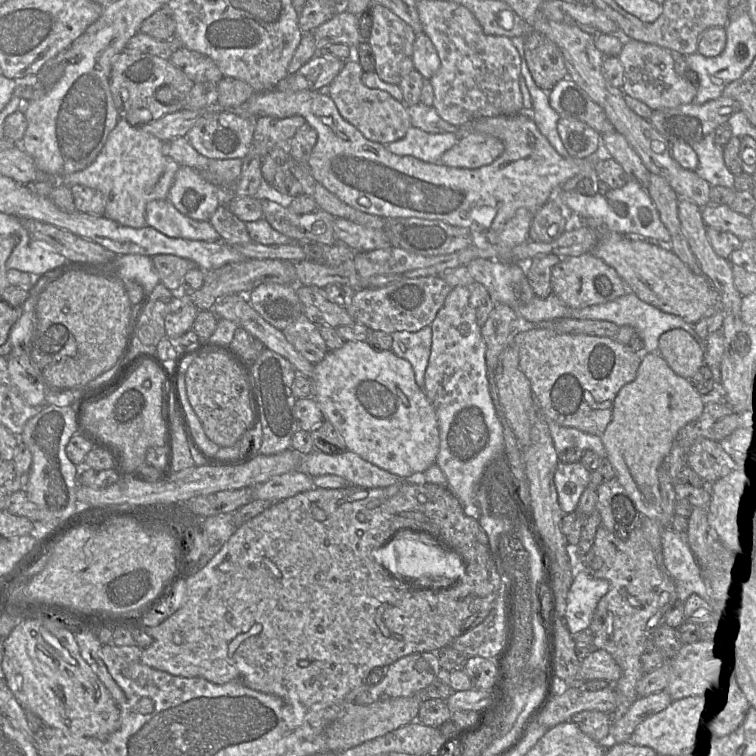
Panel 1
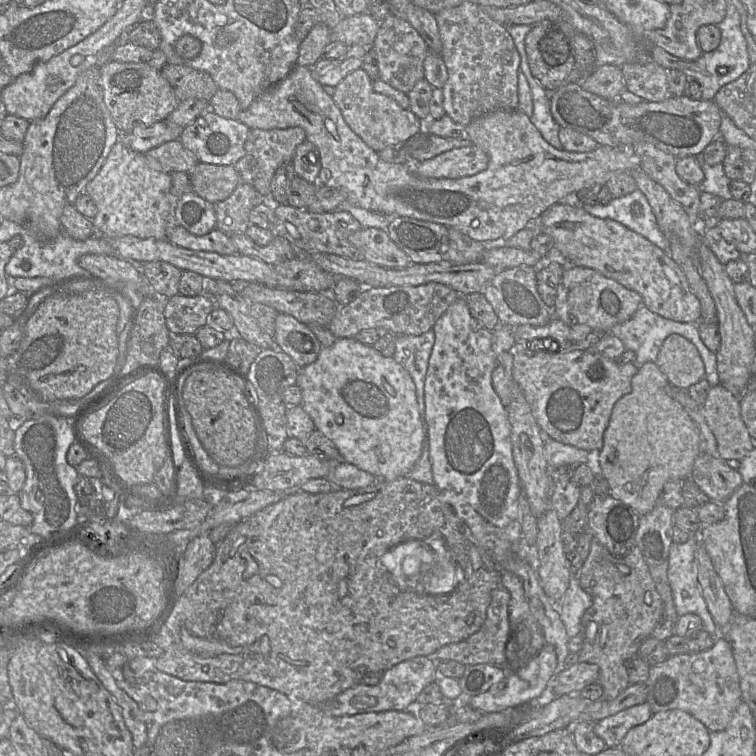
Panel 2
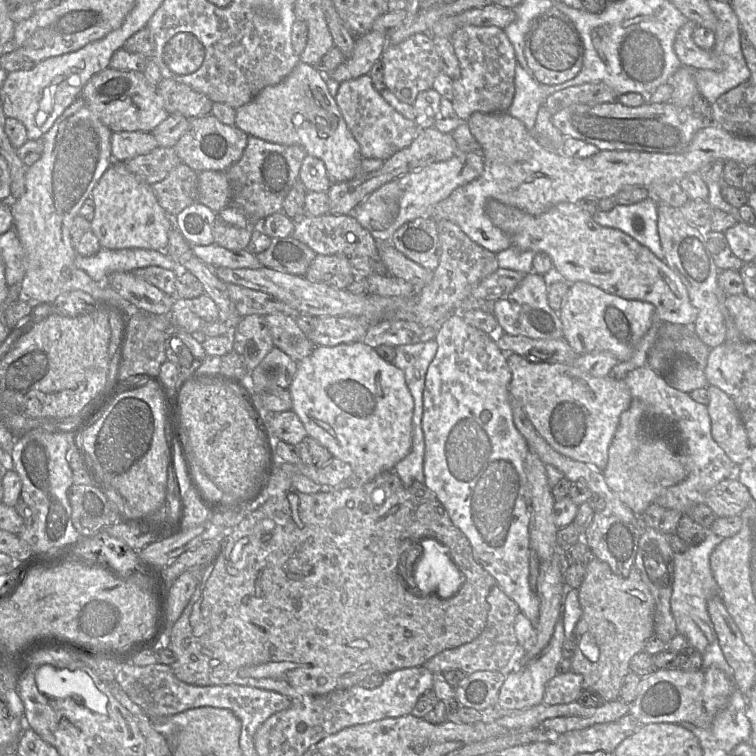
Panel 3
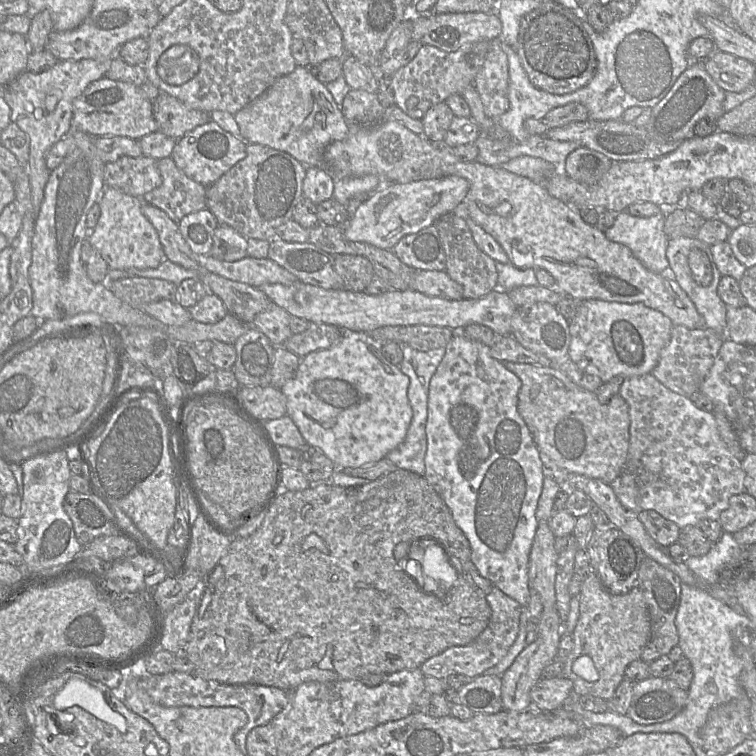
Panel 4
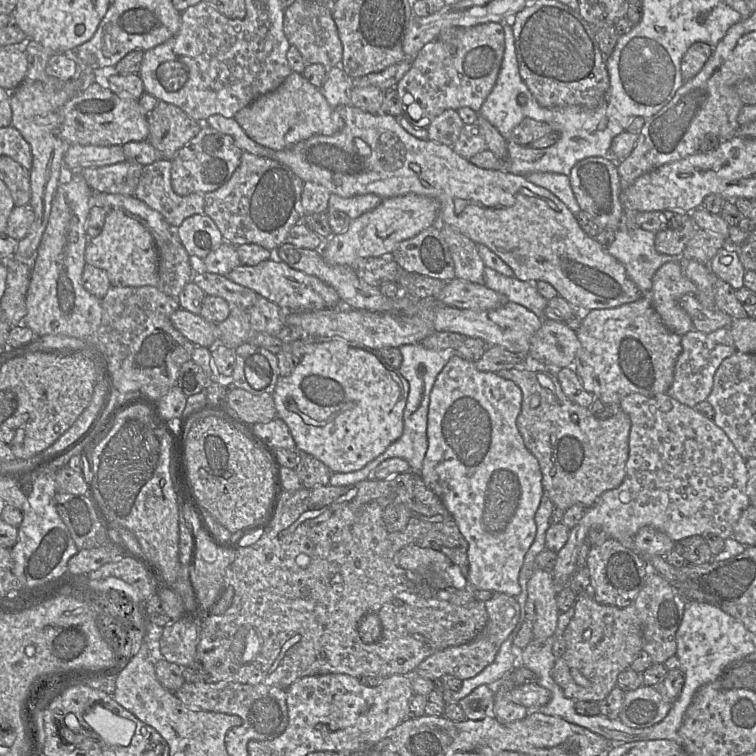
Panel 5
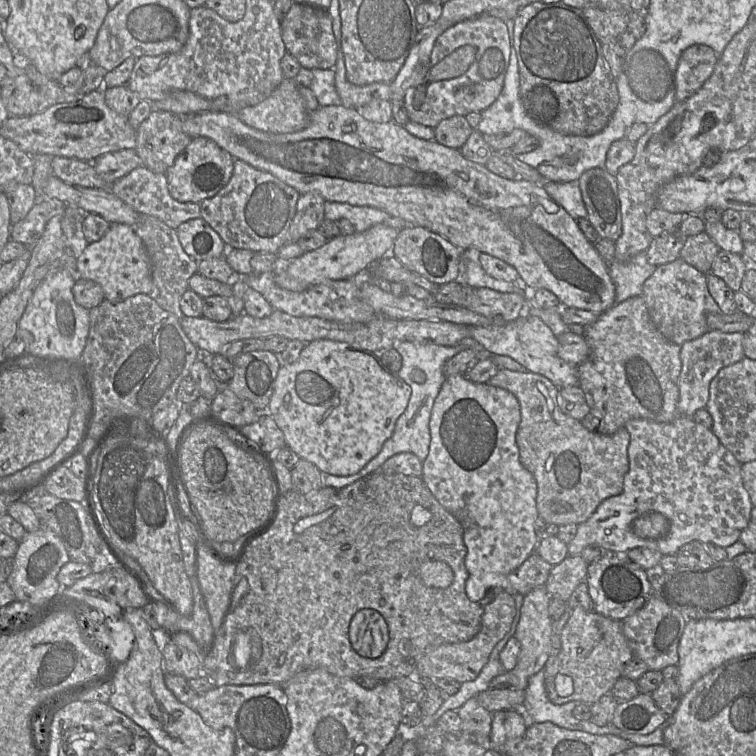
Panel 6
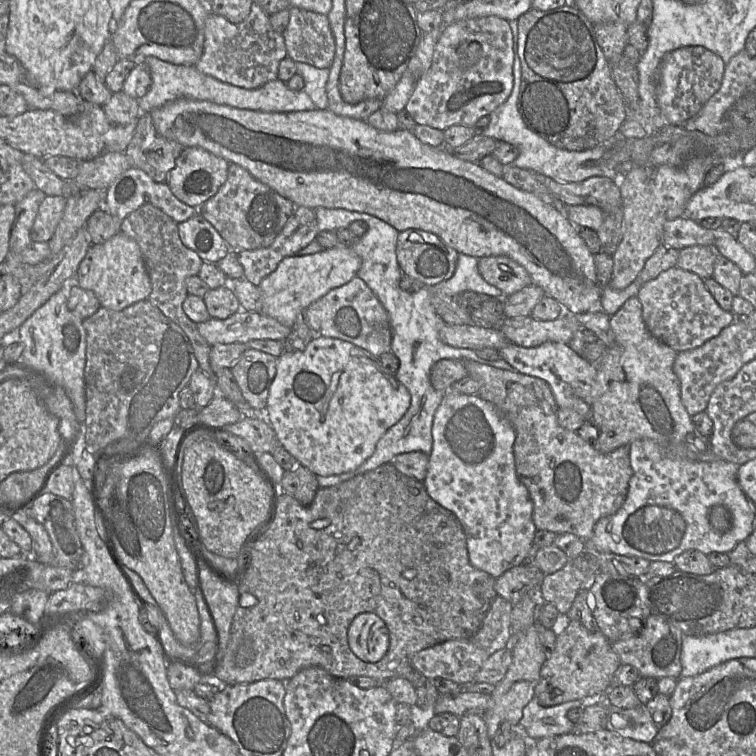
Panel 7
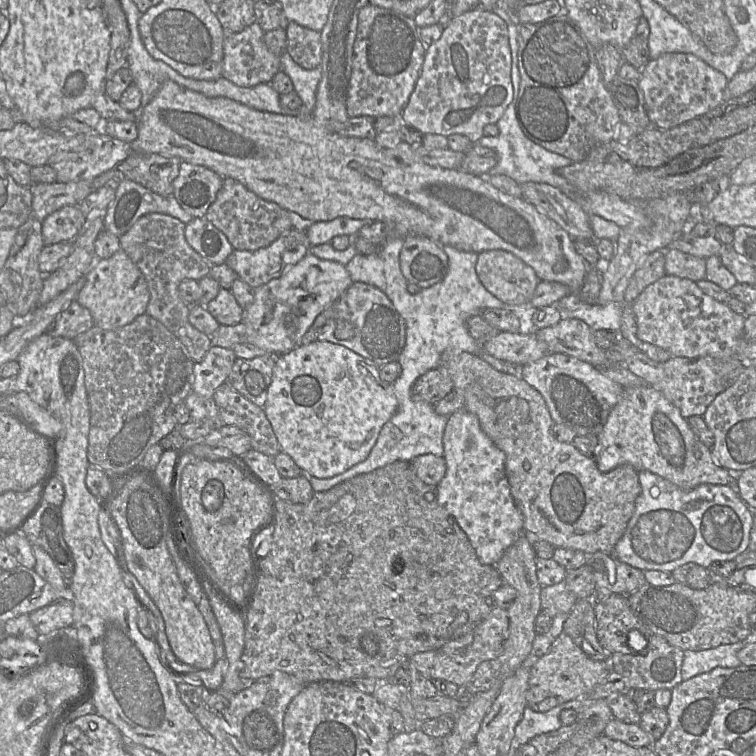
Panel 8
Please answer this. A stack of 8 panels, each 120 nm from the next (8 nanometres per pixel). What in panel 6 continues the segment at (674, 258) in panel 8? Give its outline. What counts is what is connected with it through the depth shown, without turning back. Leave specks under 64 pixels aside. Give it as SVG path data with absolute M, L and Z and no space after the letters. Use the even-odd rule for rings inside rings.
M703 231L686 238L680 251L680 258L703 273L710 273L715 257L720 248Z

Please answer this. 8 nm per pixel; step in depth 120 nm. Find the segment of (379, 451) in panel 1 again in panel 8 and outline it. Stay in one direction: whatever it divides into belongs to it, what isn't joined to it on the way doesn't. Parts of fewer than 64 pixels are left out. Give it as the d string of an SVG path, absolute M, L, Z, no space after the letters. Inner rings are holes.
M316 340L307 345L300 345L286 354L276 355L275 357L276 363L273 369L272 381L268 389L264 411L281 445L282 452L288 454L295 461L303 474L312 475L320 479L332 478L364 461L375 445L382 427L395 414L398 408L398 402L392 384L385 383L380 378L380 367L345 346L320 340Z

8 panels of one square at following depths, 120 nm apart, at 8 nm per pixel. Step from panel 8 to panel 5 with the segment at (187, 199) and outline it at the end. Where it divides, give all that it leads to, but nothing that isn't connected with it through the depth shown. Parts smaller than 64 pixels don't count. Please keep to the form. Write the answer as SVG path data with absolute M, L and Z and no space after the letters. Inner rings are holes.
M207 124L201 125L199 132L181 147L171 160L171 187L173 191L180 196L185 196L192 193L205 194L218 189L231 178L239 166L242 152L229 135L223 134Z

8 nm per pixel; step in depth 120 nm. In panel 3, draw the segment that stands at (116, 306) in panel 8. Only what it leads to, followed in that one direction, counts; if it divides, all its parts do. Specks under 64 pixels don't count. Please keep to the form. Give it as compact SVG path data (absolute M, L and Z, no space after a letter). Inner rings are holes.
M112 162L93 188L90 198L93 200L95 206L91 228L102 248L111 250L142 248L166 252L171 218L159 205L151 186L142 182L128 171L124 162Z

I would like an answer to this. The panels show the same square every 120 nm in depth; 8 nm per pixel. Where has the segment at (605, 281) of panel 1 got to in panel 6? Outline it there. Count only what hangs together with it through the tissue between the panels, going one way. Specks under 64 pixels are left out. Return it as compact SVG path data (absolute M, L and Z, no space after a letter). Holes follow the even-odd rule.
M641 295L614 304L602 312L594 323L584 327L584 338L589 345L590 354L583 363L576 366L578 385L584 393L590 412L600 419L599 433L611 435L631 419L669 423L680 415L678 400L681 346L668 340L655 327Z

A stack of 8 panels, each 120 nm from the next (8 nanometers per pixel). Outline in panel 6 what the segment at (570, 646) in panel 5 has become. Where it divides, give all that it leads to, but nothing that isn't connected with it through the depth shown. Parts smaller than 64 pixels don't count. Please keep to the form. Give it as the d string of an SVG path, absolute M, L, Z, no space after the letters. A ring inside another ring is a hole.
M574 608L572 616L561 630L560 638L560 652L550 657L544 666L547 696L556 705L570 701L594 704L611 692L625 665L633 657L623 633L622 621L605 617L594 610Z

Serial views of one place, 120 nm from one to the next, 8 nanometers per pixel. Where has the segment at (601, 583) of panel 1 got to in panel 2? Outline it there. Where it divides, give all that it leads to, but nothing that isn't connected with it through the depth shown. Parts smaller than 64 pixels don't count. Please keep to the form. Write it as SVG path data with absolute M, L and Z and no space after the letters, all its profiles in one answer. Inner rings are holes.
M572 576L559 603L559 615L569 638L579 634L582 616L592 603L592 596L581 588L578 577Z

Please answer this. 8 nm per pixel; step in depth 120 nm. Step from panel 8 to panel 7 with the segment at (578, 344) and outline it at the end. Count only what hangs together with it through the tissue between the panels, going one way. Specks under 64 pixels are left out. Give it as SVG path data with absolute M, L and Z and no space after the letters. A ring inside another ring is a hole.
M564 313L555 320L541 321L534 318L507 318L500 327L500 332L509 342L521 347L536 347L546 342L568 344L580 330L577 315Z

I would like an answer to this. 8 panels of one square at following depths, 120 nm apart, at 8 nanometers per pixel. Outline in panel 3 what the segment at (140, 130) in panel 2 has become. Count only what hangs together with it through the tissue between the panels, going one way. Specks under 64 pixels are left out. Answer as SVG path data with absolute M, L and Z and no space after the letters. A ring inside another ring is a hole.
M144 131L112 132L110 143L112 159L118 162L125 162L158 147L153 134Z

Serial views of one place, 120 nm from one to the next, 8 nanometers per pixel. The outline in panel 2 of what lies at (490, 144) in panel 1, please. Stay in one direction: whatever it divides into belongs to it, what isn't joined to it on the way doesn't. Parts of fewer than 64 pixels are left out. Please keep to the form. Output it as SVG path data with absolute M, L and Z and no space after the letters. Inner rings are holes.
M472 144L443 152L421 163L413 163L414 173L423 178L457 179L473 176L489 165L488 155Z

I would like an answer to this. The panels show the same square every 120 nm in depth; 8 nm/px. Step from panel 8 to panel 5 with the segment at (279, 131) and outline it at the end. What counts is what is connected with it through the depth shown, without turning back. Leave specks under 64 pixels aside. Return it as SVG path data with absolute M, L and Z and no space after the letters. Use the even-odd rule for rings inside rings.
M351 104L338 105L334 107L334 112L344 123L336 134L314 135L283 150L273 150L257 144L234 118L215 114L203 124L232 137L235 145L243 152L276 160L290 168L303 182L320 184L340 197L372 193L386 199L414 193L435 198L440 203L439 224L453 226L476 244L487 246L511 267L516 278L529 282L548 282L558 295L580 311L614 308L635 302L644 296L628 277L625 267L609 254L607 248L582 230L576 216L549 190L533 184L523 175L515 175L503 169L479 168L448 145L430 139L418 139L390 114L371 114Z

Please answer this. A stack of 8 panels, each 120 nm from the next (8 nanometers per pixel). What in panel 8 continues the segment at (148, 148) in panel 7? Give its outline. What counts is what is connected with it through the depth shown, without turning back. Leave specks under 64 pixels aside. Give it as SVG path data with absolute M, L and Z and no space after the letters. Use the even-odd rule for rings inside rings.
M130 152L117 166L121 178L130 179L156 194L167 197L173 194L173 181L179 174L181 162L178 157Z

